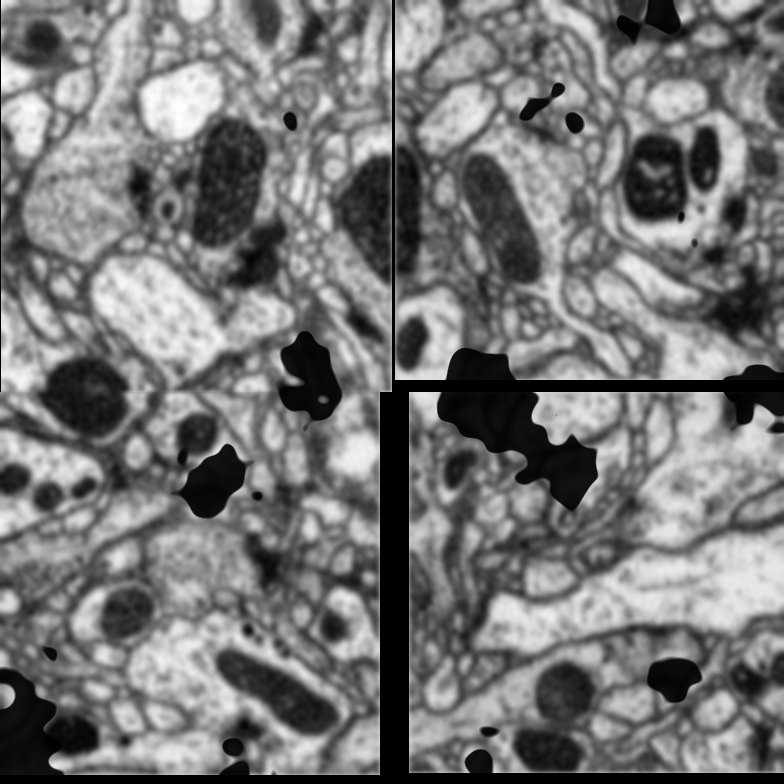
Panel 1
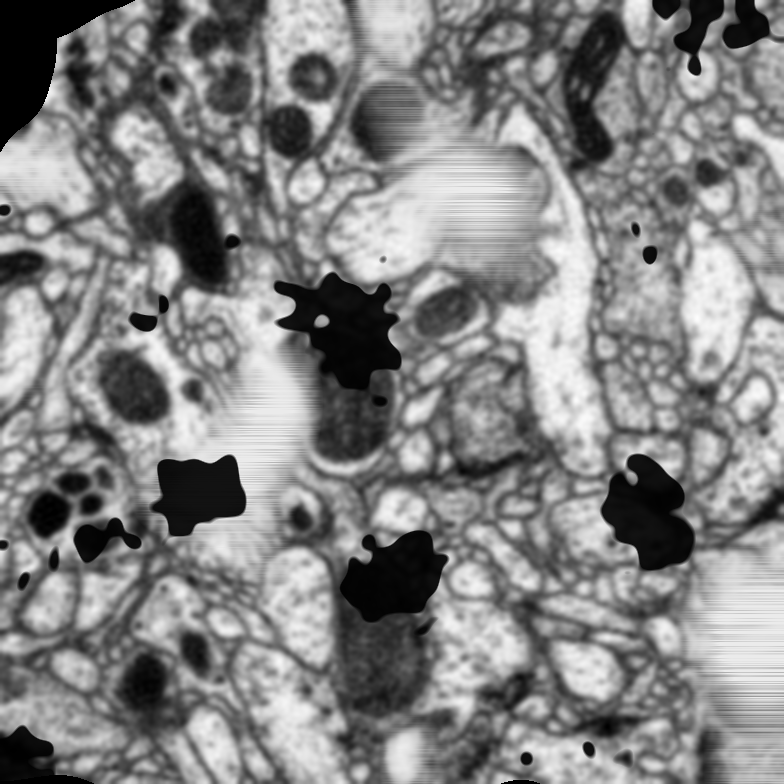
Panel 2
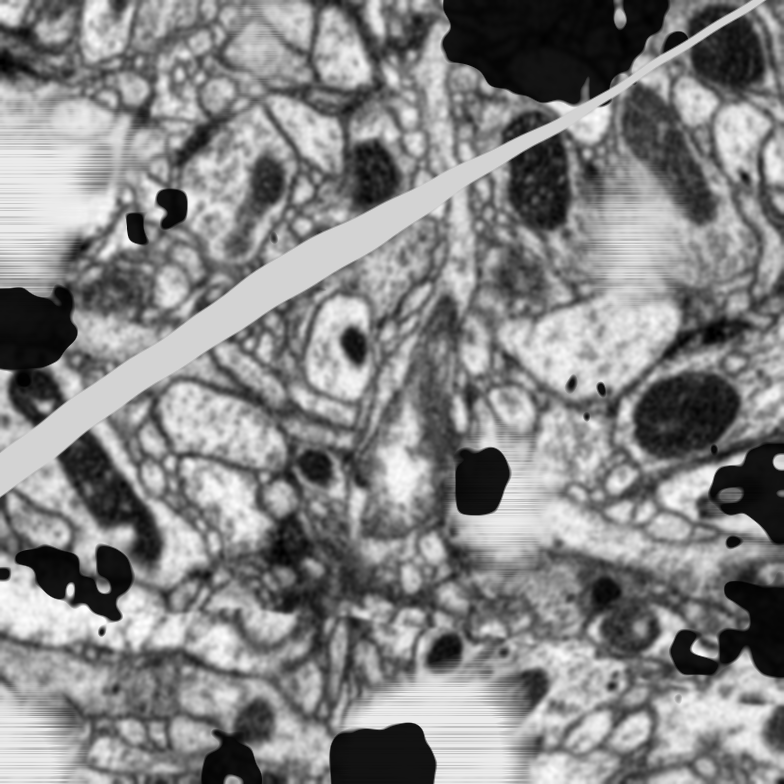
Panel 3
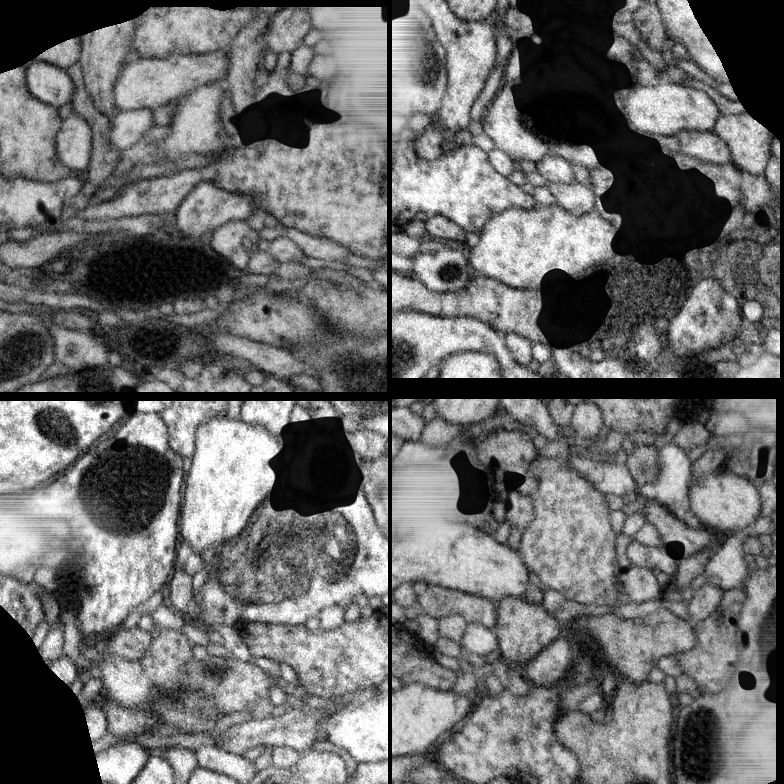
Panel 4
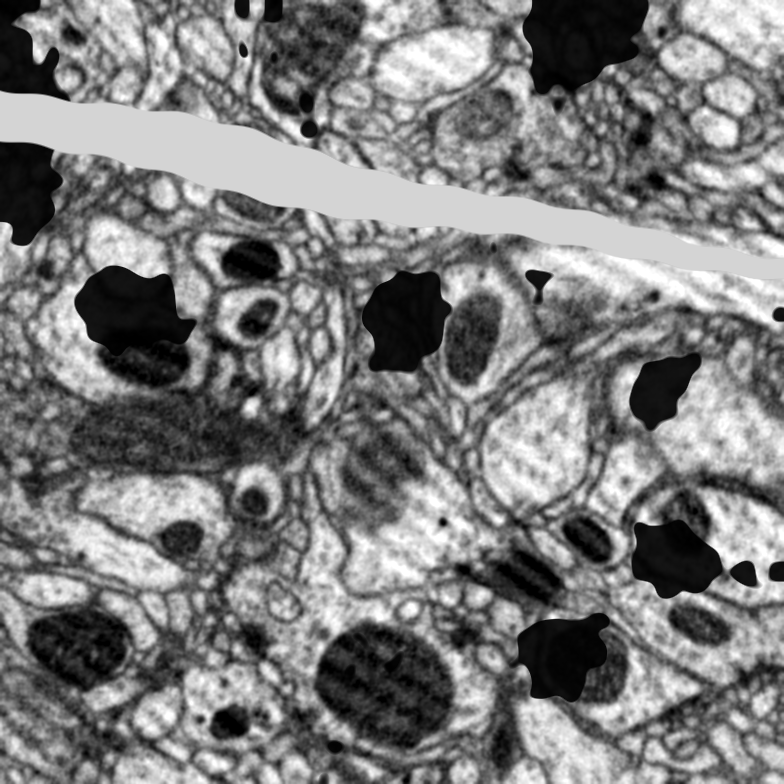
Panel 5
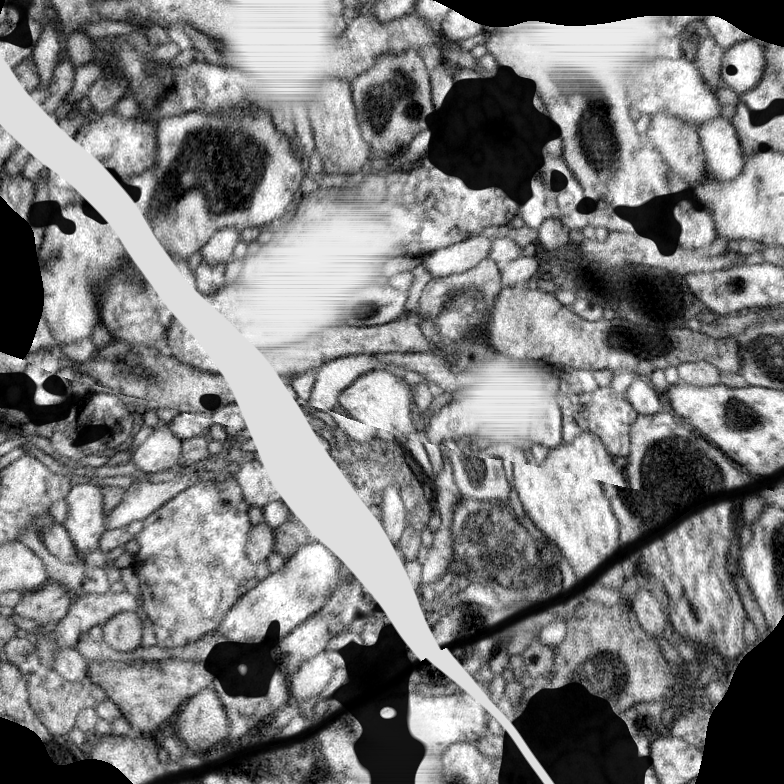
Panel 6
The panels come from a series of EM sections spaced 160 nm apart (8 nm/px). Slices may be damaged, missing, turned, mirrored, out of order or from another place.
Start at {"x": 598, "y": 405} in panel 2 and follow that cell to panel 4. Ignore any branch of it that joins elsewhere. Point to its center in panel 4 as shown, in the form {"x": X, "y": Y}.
{"x": 295, "y": 556}

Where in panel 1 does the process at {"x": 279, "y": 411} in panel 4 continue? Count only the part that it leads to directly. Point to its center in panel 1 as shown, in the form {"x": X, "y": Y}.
{"x": 255, "y": 388}

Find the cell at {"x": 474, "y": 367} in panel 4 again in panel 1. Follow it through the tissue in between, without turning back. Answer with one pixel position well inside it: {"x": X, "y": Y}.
{"x": 425, "y": 352}

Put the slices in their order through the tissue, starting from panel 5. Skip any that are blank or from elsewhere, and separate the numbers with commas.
5, 2, 4, 6, 3, 1

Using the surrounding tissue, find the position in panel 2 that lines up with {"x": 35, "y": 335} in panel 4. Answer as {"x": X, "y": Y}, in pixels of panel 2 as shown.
{"x": 218, "y": 92}

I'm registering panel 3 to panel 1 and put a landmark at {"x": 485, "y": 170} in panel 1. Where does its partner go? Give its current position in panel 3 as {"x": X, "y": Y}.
{"x": 267, "y": 160}

